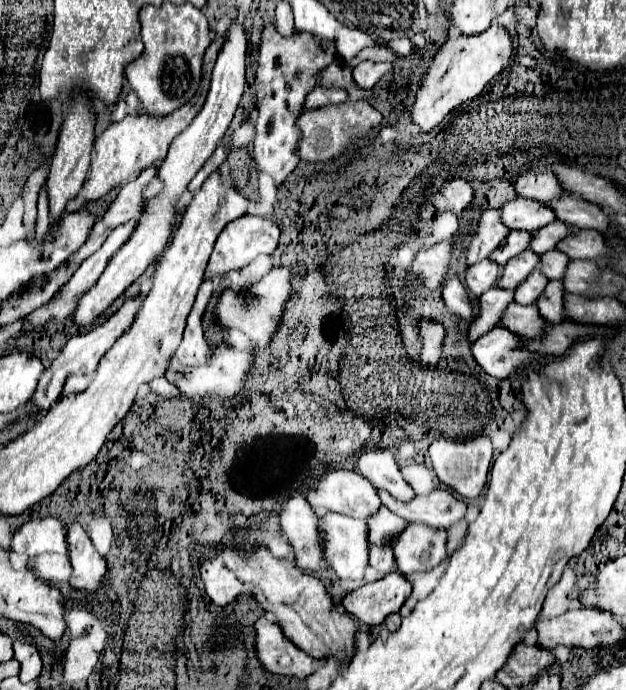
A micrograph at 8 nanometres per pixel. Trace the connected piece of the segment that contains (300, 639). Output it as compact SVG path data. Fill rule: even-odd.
M223 549L201 565L201 577L206 594L217 605L227 605L241 593L253 593L265 611L277 615L283 633L311 657L337 657L345 647L349 657L353 655L353 635L359 629L357 619L333 605L333 597L319 577L305 573L285 559L275 559L267 549L255 549L253 553Z

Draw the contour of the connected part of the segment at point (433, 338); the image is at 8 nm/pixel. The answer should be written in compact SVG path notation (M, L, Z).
M421 317L417 321L417 329L419 329L419 339L421 339L419 361L423 365L435 367L441 359L441 351L443 351L443 343L445 343L445 327L439 321Z

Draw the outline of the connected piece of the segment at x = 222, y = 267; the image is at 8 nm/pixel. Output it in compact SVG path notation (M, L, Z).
M243 215L235 221L231 221L219 235L219 239L215 241L215 249L211 253L209 265L207 265L207 273L205 277L215 277L215 275L223 275L229 273L231 269L243 269L245 265L249 265L253 259L257 259L259 255L269 255L279 247L279 225L261 217L261 215Z

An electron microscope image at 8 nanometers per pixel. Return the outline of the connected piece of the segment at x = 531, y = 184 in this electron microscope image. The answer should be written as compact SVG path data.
M547 171L547 173L541 173L541 175L529 175L529 173L523 175L517 181L515 191L523 197L537 199L541 203L549 203L551 199L567 193L567 191L563 191L563 187L559 187L559 179L555 179L553 171Z

